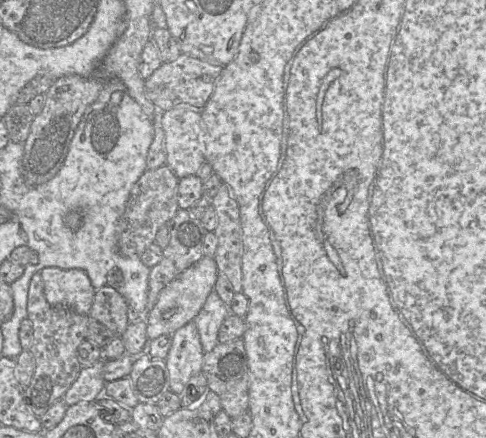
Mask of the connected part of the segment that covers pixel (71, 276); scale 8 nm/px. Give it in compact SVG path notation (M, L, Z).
M45 267L40 273L44 295L49 304L88 315L95 289L84 270Z

